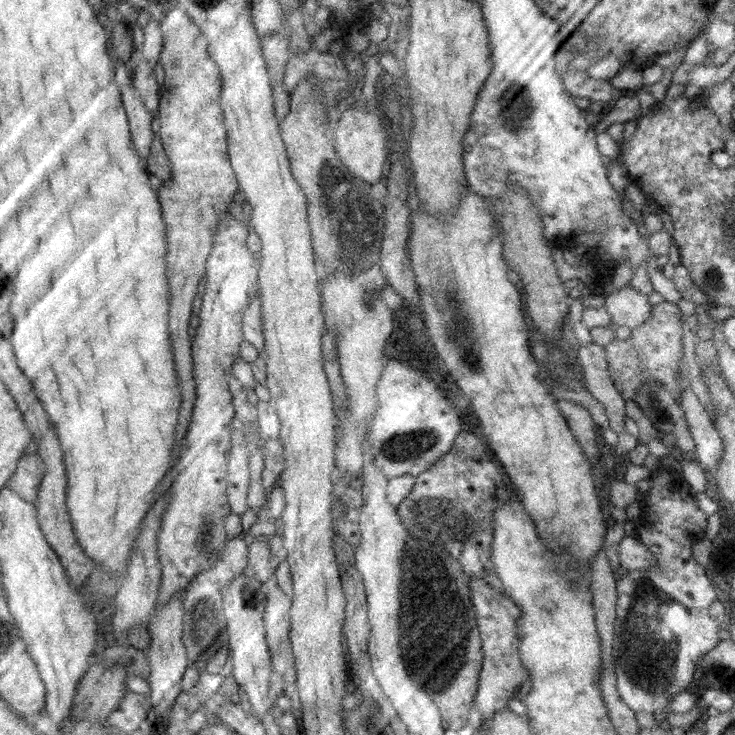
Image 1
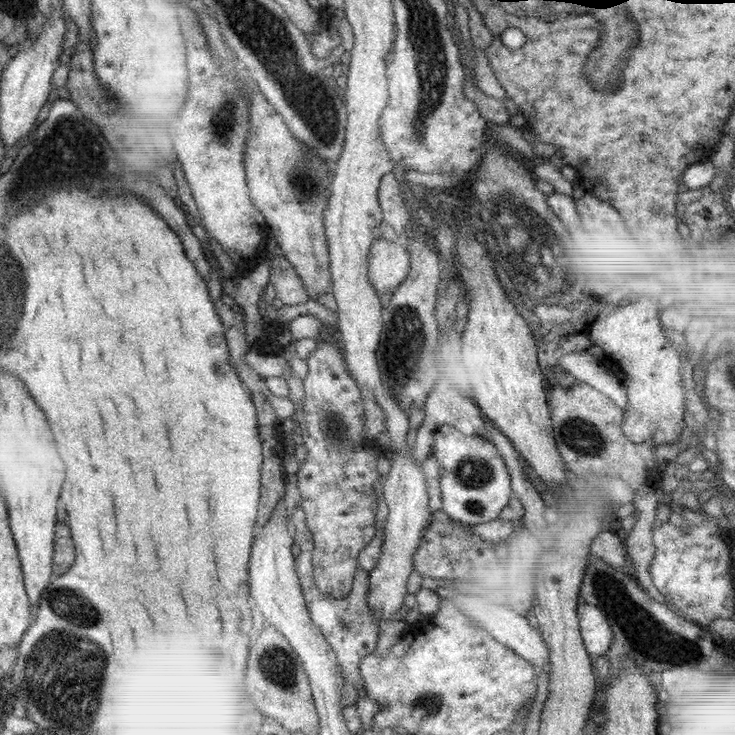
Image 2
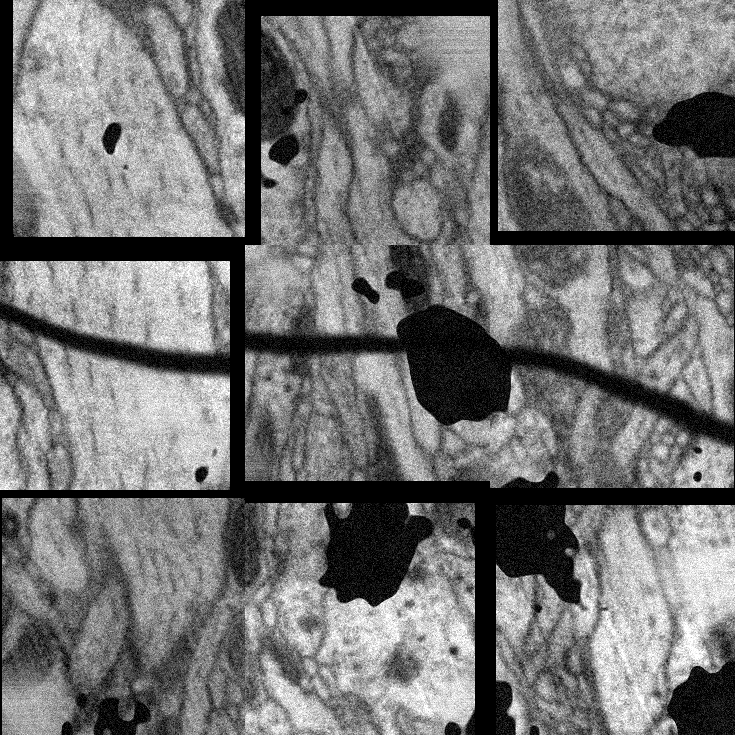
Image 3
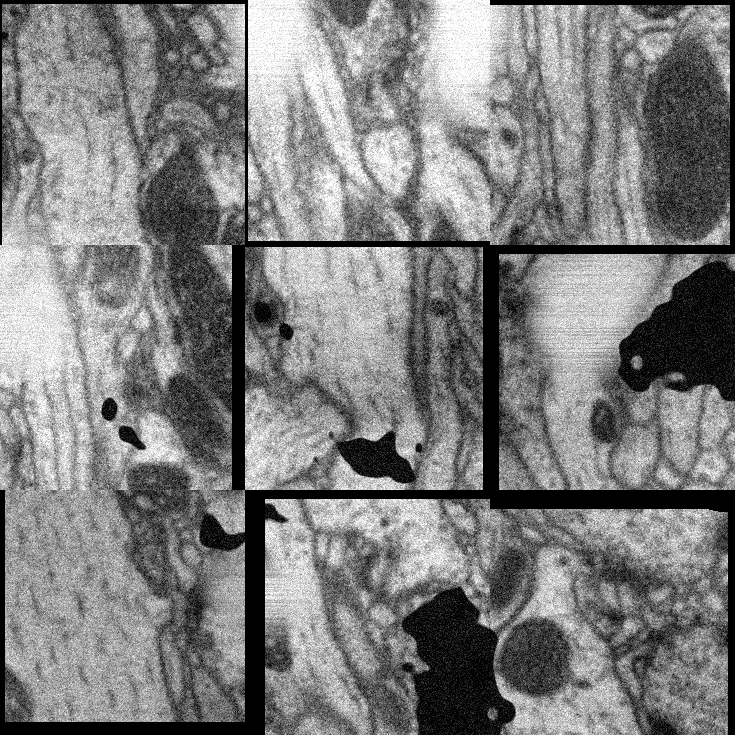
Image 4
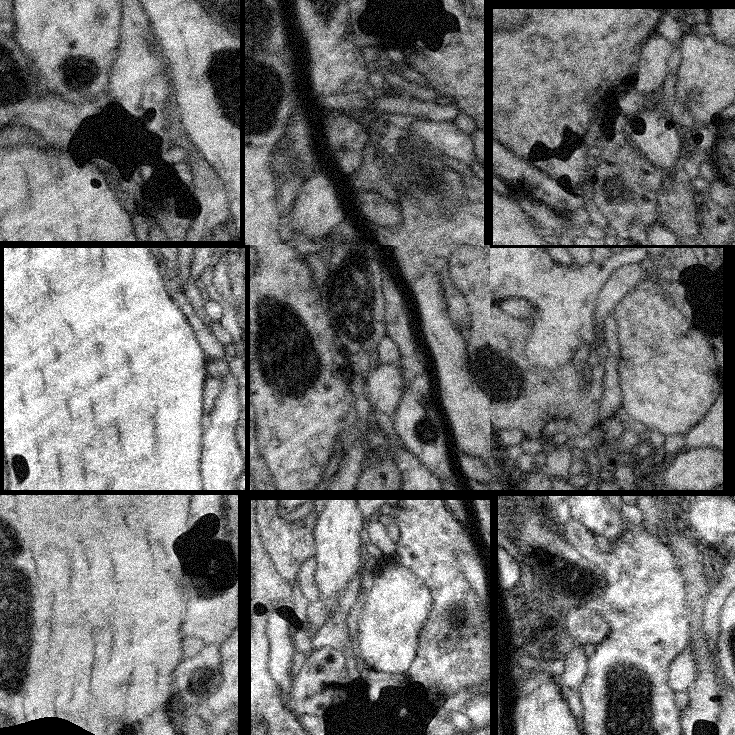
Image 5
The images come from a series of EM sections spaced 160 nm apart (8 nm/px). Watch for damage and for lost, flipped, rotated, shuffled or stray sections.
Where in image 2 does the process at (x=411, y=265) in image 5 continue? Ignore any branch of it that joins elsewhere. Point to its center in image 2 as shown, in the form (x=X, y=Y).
(x=629, y=340)

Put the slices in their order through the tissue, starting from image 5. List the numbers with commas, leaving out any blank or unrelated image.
5, 2, 3, 1, 4

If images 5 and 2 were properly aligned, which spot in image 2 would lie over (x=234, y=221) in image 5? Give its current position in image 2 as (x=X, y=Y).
(x=300, y=304)

